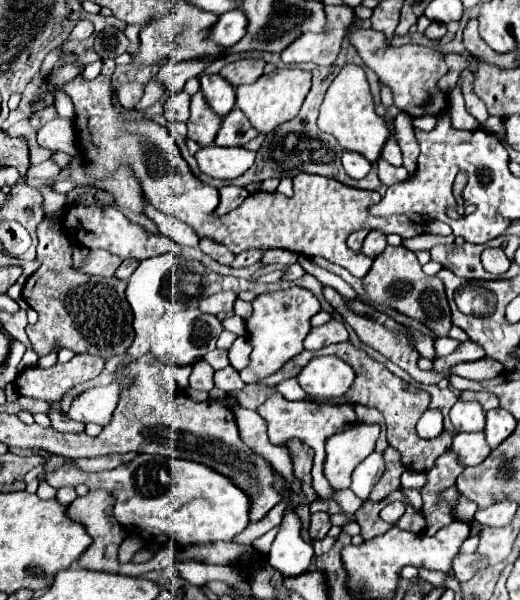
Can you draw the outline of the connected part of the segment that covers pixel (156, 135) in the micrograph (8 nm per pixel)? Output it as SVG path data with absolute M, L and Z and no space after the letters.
M80 75L66 83L62 91L76 107L74 125L78 131L78 149L84 163L90 165L86 171L90 177L102 179L114 173L118 165L128 163L140 181L144 197L154 209L188 223L200 239L208 237L220 245L226 245L234 255L248 249L286 249L306 257L324 257L362 279L370 271L372 259L348 249L346 239L352 231L362 227L380 229L382 233L396 233L404 239L422 233L422 225L414 225L408 217L372 217L368 207L382 199L380 193L352 189L334 179L310 173L298 173L293 177L294 197L256 191L235 210L216 216L214 211L220 201L218 189L202 183L190 171L188 163L180 155L180 149L162 125L152 119L140 123L124 123L120 119L120 113L112 105L110 97L110 77L98 75L96 79L86 81Z

